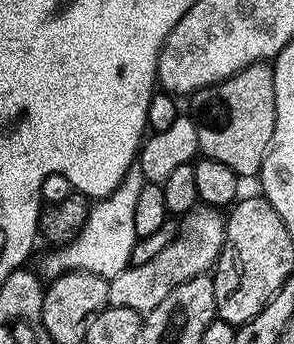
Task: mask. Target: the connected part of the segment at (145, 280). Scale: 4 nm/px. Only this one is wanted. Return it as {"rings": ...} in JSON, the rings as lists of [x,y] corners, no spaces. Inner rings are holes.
{"rings":[[[197,205],[188,211],[180,222],[179,235],[152,261],[143,266],[130,266],[109,281],[109,305],[131,308],[144,315],[161,304],[177,285],[210,272],[223,248],[225,227],[224,216],[216,208]]]}

